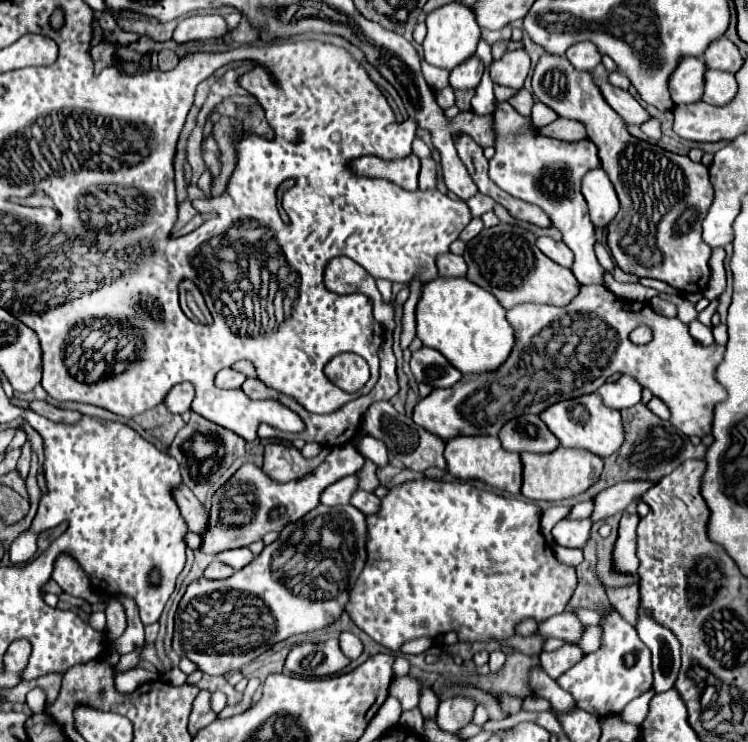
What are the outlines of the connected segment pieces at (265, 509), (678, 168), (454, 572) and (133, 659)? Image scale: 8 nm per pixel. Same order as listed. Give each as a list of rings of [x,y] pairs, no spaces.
[[[351,443],[345,447],[335,447],[333,453],[325,459],[325,463],[321,463],[321,467],[317,467],[303,479],[291,483],[275,483],[259,467],[255,467],[253,463],[245,463],[239,469],[241,491],[237,491],[235,499],[229,497],[225,501],[213,501],[209,515],[209,531],[203,535],[201,551],[215,555],[225,549],[247,547],[253,541],[261,541],[263,535],[269,531],[281,531],[285,525],[295,523],[311,509],[315,509],[321,503],[321,491],[325,491],[325,487],[347,475],[357,473],[363,465],[365,457]]]
[[[541,55],[533,71],[533,95],[559,117],[581,121],[599,147],[601,165],[621,201],[619,215],[607,227],[613,261],[631,275],[661,279],[683,293],[703,291],[711,275],[711,247],[701,239],[701,223],[713,203],[709,169],[629,135],[625,121],[603,99],[593,75],[577,71],[565,55]]]
[[[415,479],[397,487],[389,489],[389,495],[385,499],[381,499],[381,509],[377,515],[367,517],[367,529],[369,529],[369,537],[367,537],[367,553],[369,559],[365,563],[365,569],[361,571],[349,603],[345,607],[345,611],[351,615],[353,623],[365,631],[371,639],[375,639],[377,643],[381,643],[383,647],[391,649],[391,651],[399,651],[403,643],[411,641],[411,639],[419,639],[419,637],[439,637],[445,635],[447,631],[457,631],[459,641],[485,641],[485,639],[507,639],[509,635],[515,633],[515,625],[525,619],[525,617],[533,617],[537,623],[549,619],[551,615],[563,613],[573,589],[577,585],[577,577],[575,577],[575,569],[567,567],[563,563],[559,563],[553,557],[551,547],[547,547],[541,531],[539,531],[539,519],[541,519],[541,509],[533,503],[525,503],[521,499],[509,499],[509,497],[501,497],[495,495],[491,491],[483,491],[477,489],[469,483],[461,483],[461,481],[433,481],[433,479]]]
[[[141,649],[129,653],[129,655],[121,655],[119,663],[113,667],[113,675],[117,675],[117,671],[127,671],[127,669],[133,669],[137,663],[139,663],[139,653]]]

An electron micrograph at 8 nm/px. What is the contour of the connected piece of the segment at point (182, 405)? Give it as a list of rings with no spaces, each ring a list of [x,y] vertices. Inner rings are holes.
[[[179,383],[167,393],[163,403],[171,413],[181,415],[181,413],[191,409],[191,401],[193,401],[193,385],[191,383]]]

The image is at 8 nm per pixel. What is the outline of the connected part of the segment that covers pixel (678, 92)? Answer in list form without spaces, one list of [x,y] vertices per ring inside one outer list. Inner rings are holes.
[[[683,57],[669,81],[671,99],[677,105],[701,101],[703,91],[705,91],[705,71],[707,71],[707,67],[701,59]]]

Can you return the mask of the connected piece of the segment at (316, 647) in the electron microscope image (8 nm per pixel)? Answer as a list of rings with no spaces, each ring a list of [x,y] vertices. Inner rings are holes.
[[[337,639],[295,645],[285,661],[285,669],[299,677],[327,677],[343,671],[349,659],[341,653]]]

